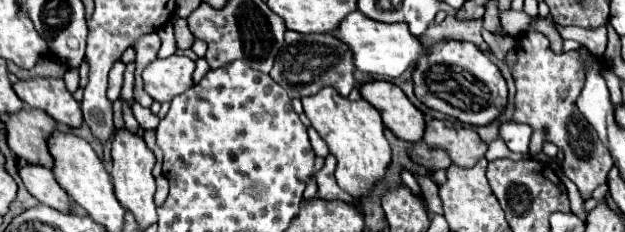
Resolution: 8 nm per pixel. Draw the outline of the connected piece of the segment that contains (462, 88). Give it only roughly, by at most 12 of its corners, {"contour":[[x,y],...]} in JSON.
{"contour":[[470,42],[414,68],[432,110],[488,126],[508,104],[498,66]]}

